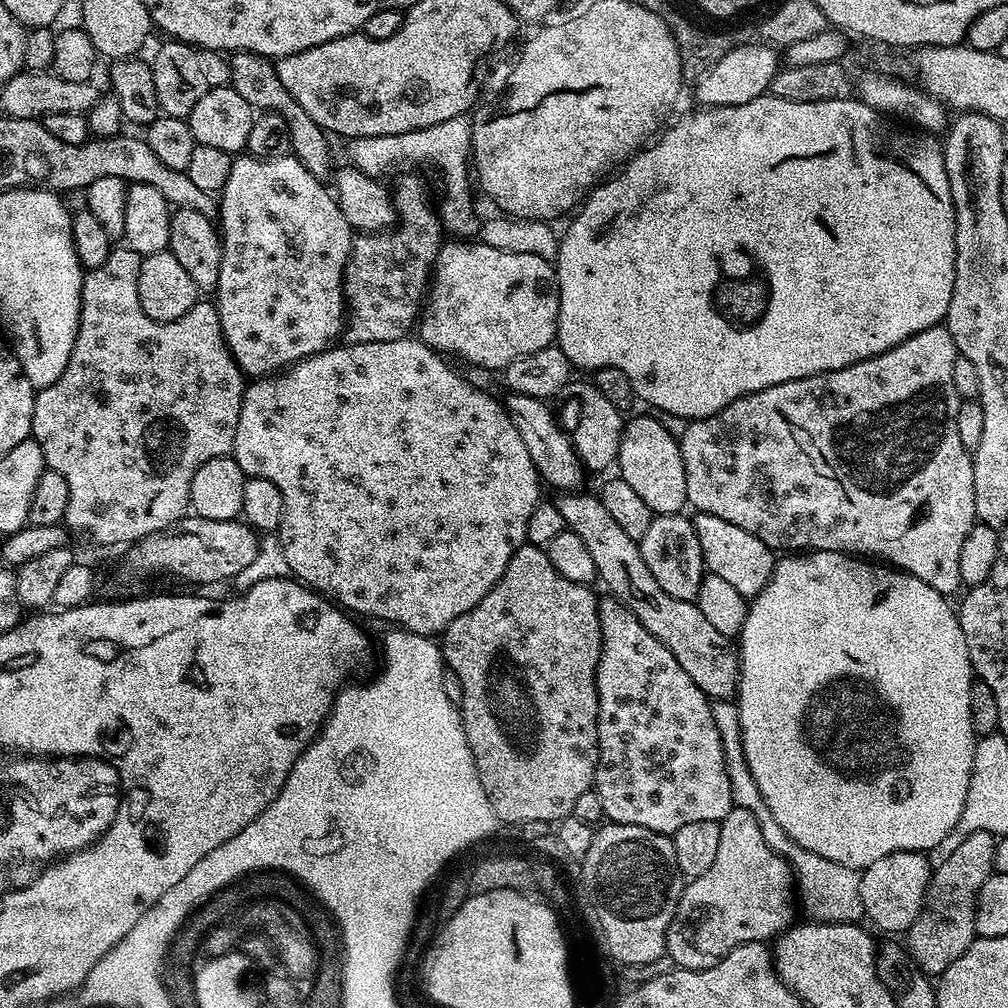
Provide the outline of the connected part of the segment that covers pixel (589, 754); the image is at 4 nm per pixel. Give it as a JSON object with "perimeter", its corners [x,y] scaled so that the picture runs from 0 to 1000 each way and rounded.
{"perimeter":[[[525,540],[517,542],[510,554],[502,562],[498,573],[494,573],[492,580],[470,601],[470,605],[462,605],[438,629],[438,646],[443,666],[454,669],[454,677],[458,677],[458,696],[455,705],[460,715],[462,736],[468,745],[468,751],[474,764],[474,772],[478,776],[478,784],[482,784],[482,792],[490,804],[493,814],[501,818],[520,815],[556,815],[567,809],[569,796],[573,796],[576,788],[588,785],[588,774],[594,754],[593,732],[593,688],[591,688],[591,662],[597,641],[597,625],[593,613],[593,591],[581,579],[565,577],[565,573],[558,573],[554,565],[546,559],[543,547],[539,543]]]}

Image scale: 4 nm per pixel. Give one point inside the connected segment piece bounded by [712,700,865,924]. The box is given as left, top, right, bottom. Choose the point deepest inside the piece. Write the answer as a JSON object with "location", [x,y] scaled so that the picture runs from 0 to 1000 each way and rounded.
{"location":[821,885]}

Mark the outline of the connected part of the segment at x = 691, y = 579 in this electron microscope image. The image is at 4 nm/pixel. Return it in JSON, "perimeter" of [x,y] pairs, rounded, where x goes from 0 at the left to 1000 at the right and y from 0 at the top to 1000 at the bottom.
{"perimeter":[[[679,510],[648,511],[645,526],[641,526],[641,530],[637,530],[633,539],[637,550],[637,558],[641,558],[641,565],[645,565],[645,569],[649,569],[649,577],[653,577],[653,581],[657,581],[657,585],[661,585],[661,589],[665,589],[665,593],[689,596],[692,581],[696,581],[696,573],[700,564],[696,554],[696,542],[692,538],[690,521],[686,515],[682,516],[681,513],[682,511]]]}

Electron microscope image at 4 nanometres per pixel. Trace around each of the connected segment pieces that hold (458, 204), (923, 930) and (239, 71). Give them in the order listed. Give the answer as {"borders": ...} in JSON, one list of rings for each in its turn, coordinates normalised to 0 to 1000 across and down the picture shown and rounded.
{"borders":[[[[463,114],[459,115],[451,115],[450,117],[446,117],[442,121],[435,121],[431,125],[423,125],[422,127],[412,127],[411,129],[407,129],[403,133],[395,133],[394,135],[355,135],[352,136],[348,140],[349,143],[345,147],[345,151],[347,154],[349,154],[348,162],[353,166],[355,169],[359,169],[361,172],[363,172],[365,175],[371,175],[374,177],[382,177],[381,175],[388,176],[390,172],[392,172],[394,169],[392,167],[397,167],[400,165],[400,163],[434,163],[435,166],[438,167],[438,170],[440,170],[440,195],[438,196],[437,202],[435,201],[435,213],[437,216],[437,220],[439,226],[439,229],[441,231],[449,230],[447,233],[452,236],[472,236],[475,235],[475,237],[480,241],[482,244],[490,244],[490,248],[506,248],[506,252],[534,252],[534,256],[538,256],[539,258],[547,258],[551,259],[552,253],[556,251],[556,234],[554,233],[554,230],[551,230],[549,223],[547,221],[538,219],[538,218],[514,218],[511,216],[505,216],[503,213],[500,212],[492,212],[492,215],[489,216],[489,218],[484,218],[481,220],[480,223],[476,226],[476,218],[474,215],[472,215],[472,206],[470,203],[468,203],[468,187],[470,190],[470,183],[469,180],[466,178],[466,156],[468,153],[468,125],[469,120],[465,118]]],[[[967,825],[949,832],[942,851],[927,861],[914,905],[899,926],[900,943],[908,953],[909,959],[922,969],[932,969],[933,965],[940,961],[943,956],[950,954],[950,950],[954,950],[954,946],[958,946],[958,942],[964,938],[965,933],[969,932],[968,920],[966,919],[968,892],[970,891],[970,883],[974,883],[974,875],[978,875],[978,871],[984,868],[986,864],[984,856],[986,855],[988,835],[989,830],[983,829],[981,825]]],[[[235,52],[228,60],[228,73],[230,74],[228,86],[236,89],[236,93],[240,93],[244,101],[248,101],[250,108],[258,111],[274,111],[280,117],[284,117],[288,125],[290,154],[294,159],[300,161],[300,165],[304,165],[304,169],[308,169],[312,177],[322,181],[328,180],[331,175],[328,143],[330,140],[326,132],[317,127],[315,121],[312,121],[312,117],[308,117],[308,113],[304,113],[304,109],[300,109],[300,105],[292,101],[292,97],[288,97],[288,89],[280,85],[280,77],[276,77],[273,63],[267,57],[257,56],[251,52]]]]}

